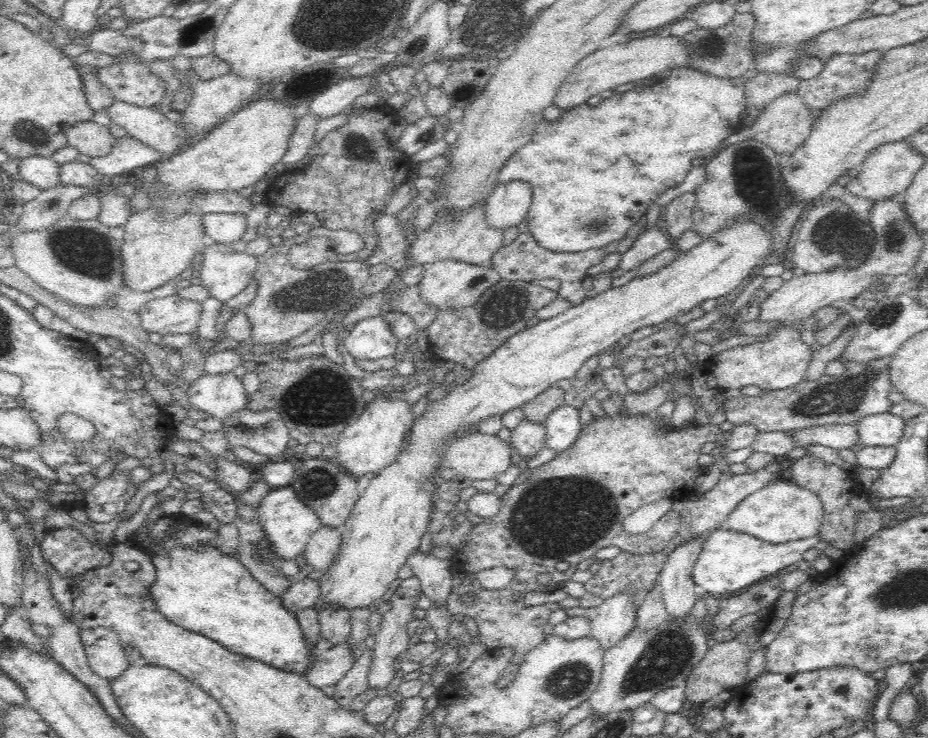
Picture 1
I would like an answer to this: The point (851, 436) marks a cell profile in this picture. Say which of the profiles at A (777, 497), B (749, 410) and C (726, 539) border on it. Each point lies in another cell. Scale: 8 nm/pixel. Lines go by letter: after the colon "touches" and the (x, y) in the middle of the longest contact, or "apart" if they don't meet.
A: apart
B: touches (821, 425)
C: apart

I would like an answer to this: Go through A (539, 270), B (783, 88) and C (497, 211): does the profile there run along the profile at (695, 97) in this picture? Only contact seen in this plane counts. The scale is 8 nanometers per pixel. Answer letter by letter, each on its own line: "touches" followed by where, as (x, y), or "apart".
A: touches (560, 252)
B: touches (744, 96)
C: touches (529, 188)

